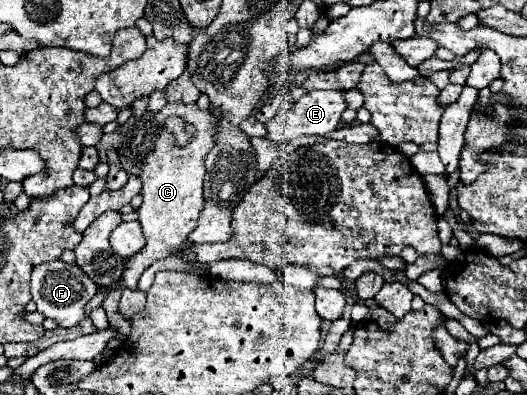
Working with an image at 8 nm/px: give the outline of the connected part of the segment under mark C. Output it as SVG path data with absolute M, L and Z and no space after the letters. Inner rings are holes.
M166 104L164 110L156 114L144 114L134 126L136 128L130 132L130 138L124 140L122 146L118 148L122 168L130 176L134 174L142 180L142 198L144 198L142 206L138 208L138 214L146 246L128 260L124 260L124 272L122 272L122 282L130 290L138 290L138 280L148 266L152 266L156 260L178 254L184 242L188 240L188 234L196 228L198 214L204 206L202 198L202 180L206 174L204 156L214 146L214 132L216 132L212 114L208 110L198 110L196 104ZM168 116L180 116L182 120L190 122L196 128L190 142L184 148L176 148L174 138L164 128L160 128L164 126L164 120Z

